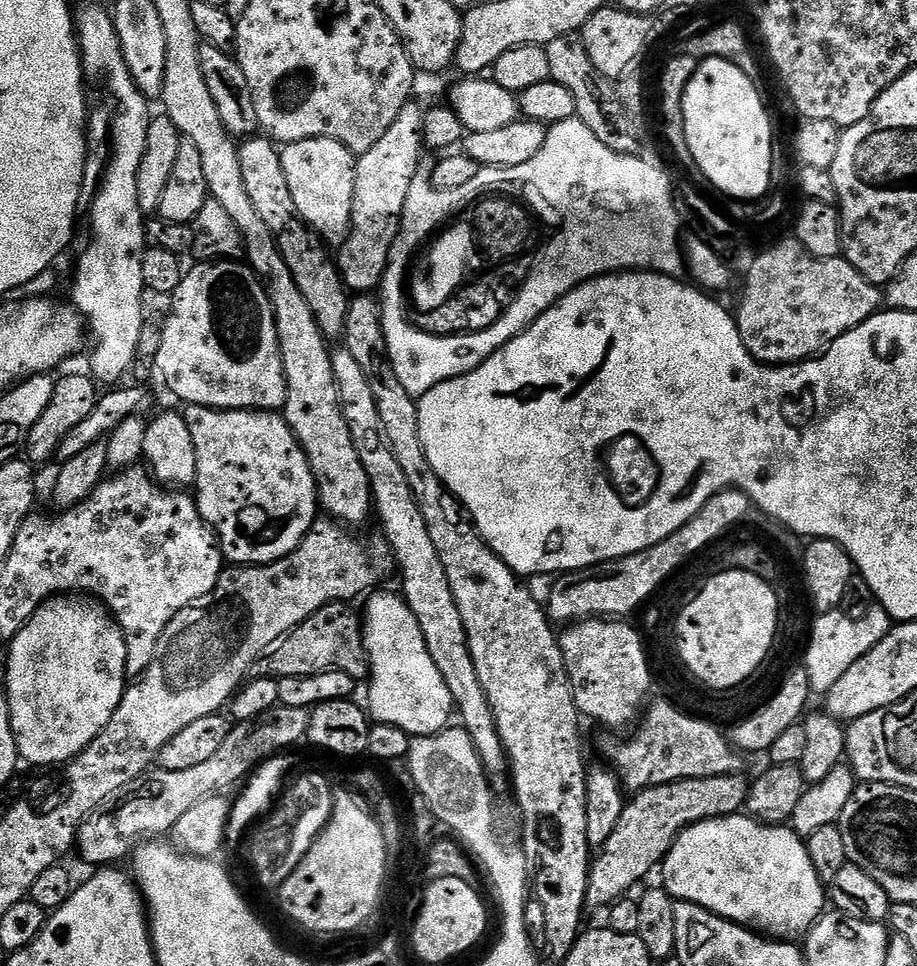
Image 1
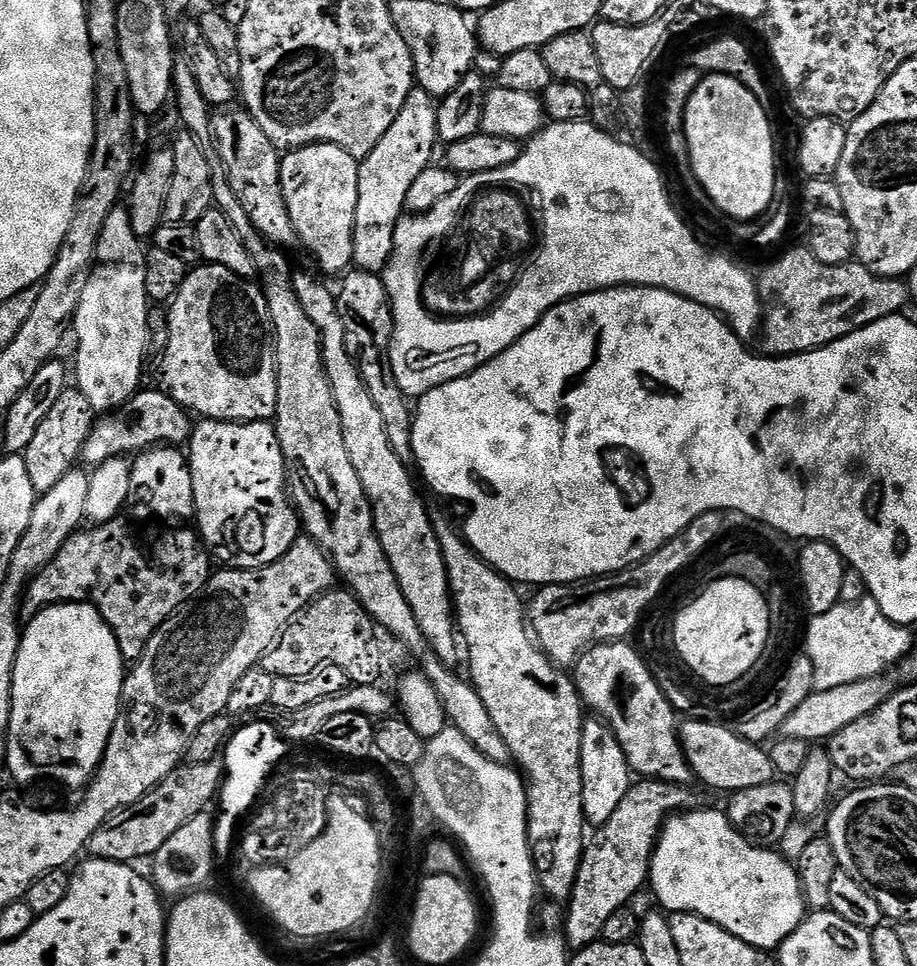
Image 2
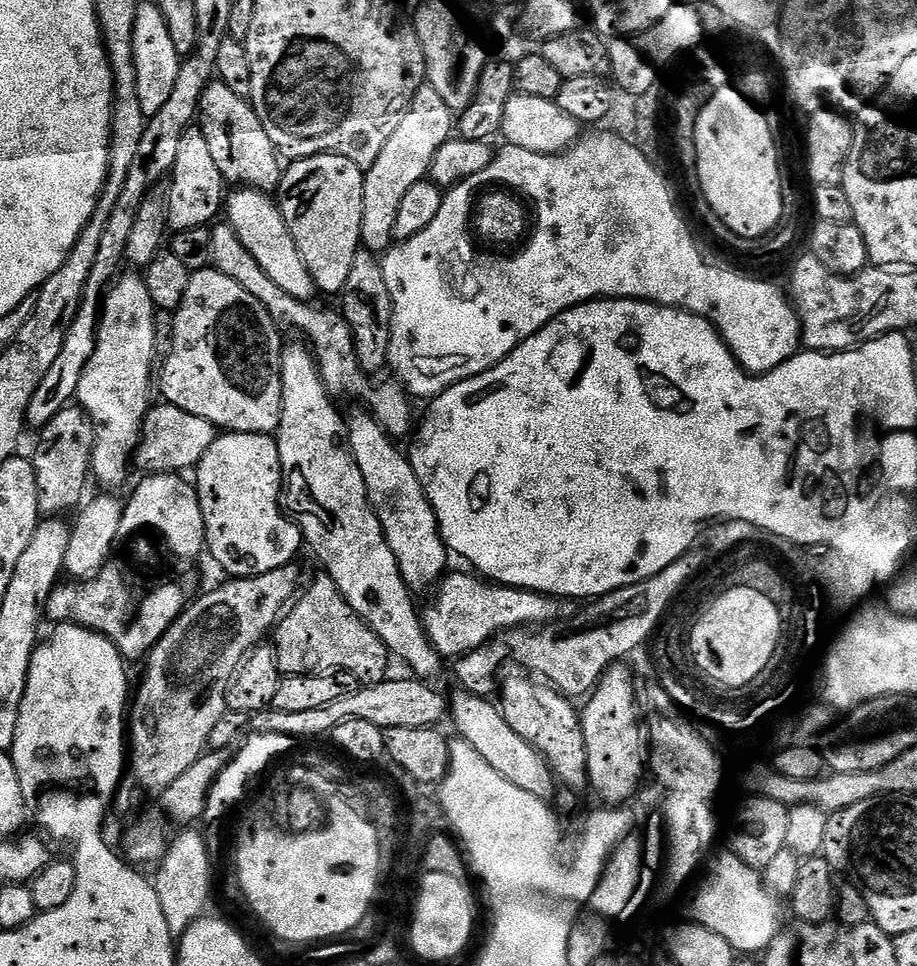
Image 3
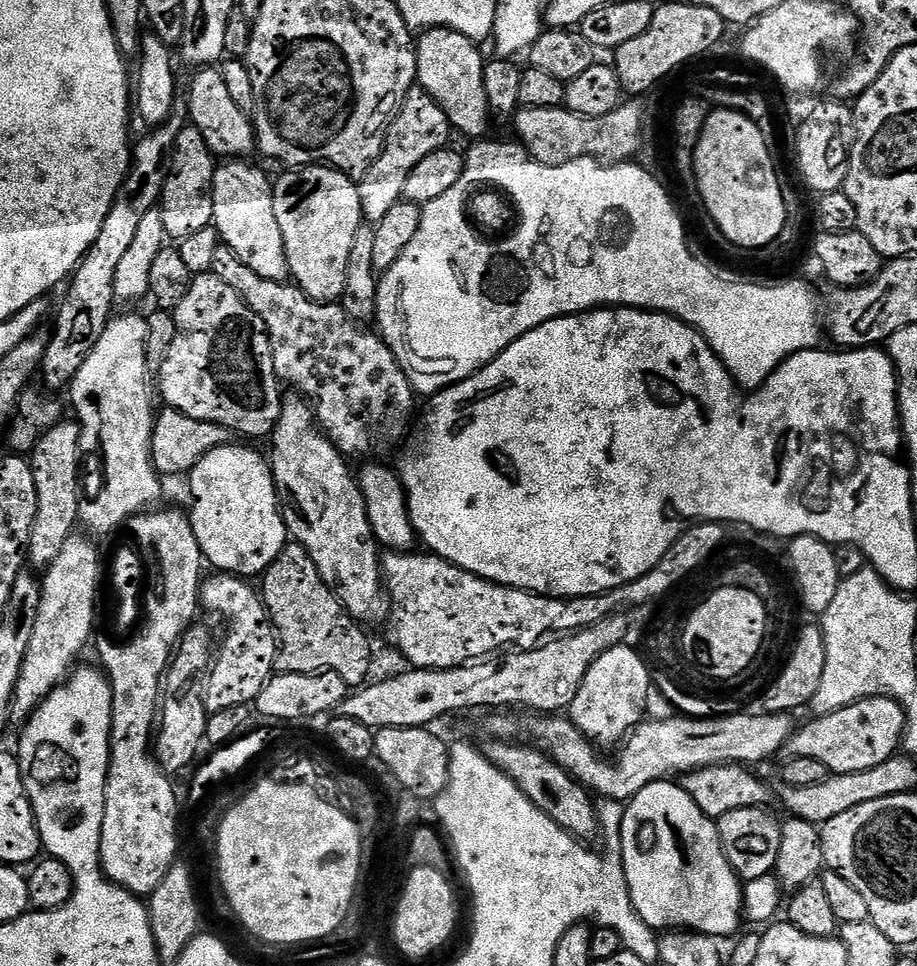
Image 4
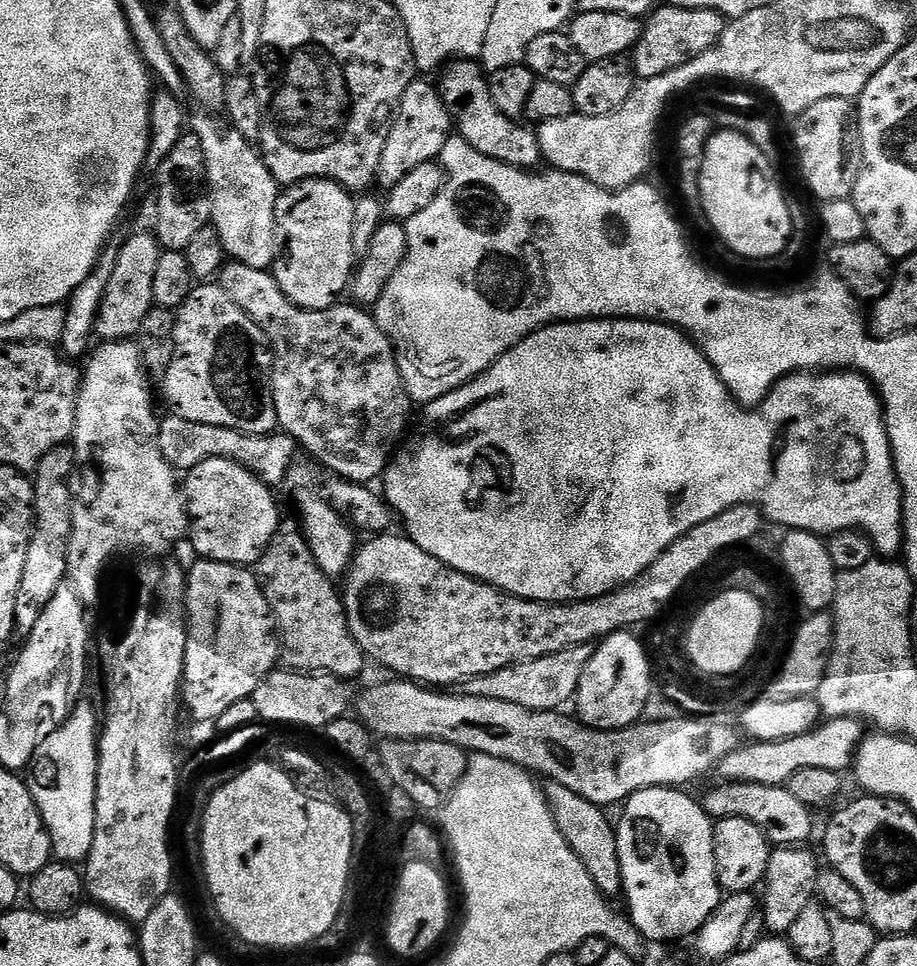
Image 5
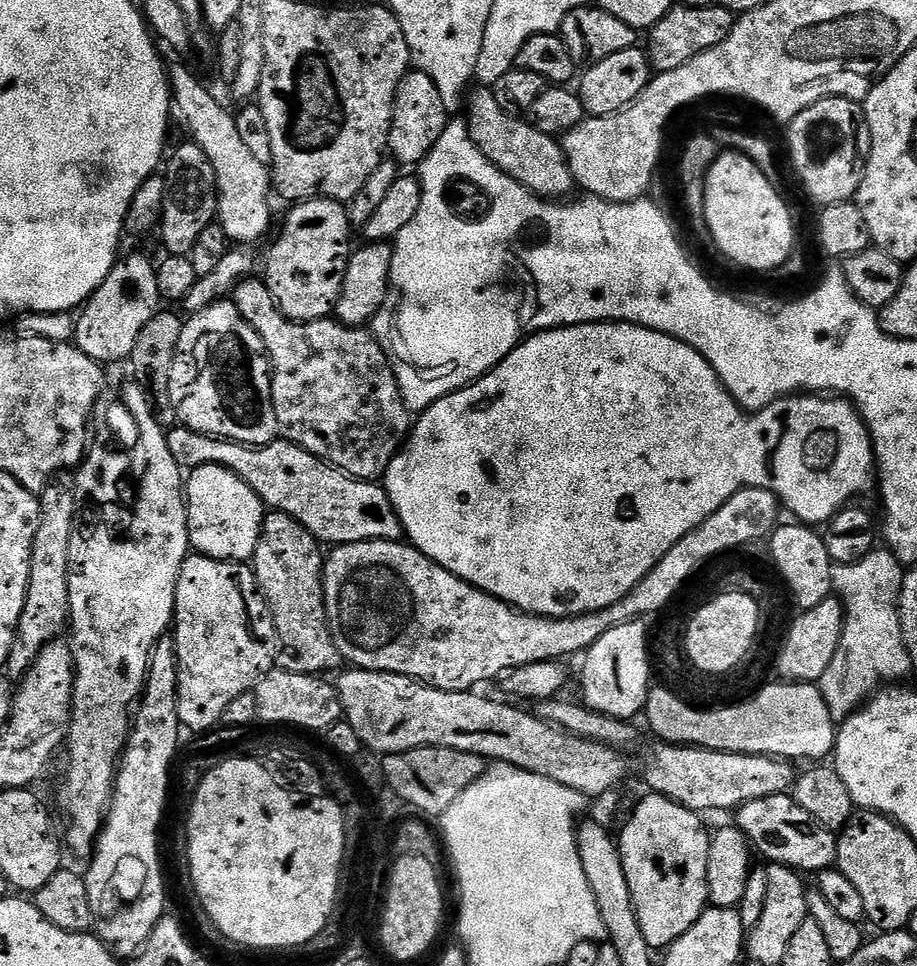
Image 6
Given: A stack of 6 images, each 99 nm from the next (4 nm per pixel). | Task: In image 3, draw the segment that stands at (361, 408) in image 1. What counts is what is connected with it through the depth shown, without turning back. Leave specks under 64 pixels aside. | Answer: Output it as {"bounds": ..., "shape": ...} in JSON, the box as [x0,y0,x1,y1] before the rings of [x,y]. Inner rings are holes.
{"bounds":[226,187,450,589],"shape":[[[237,187],[226,196],[226,222],[238,236],[242,246],[254,256],[254,262],[262,266],[266,278],[274,282],[290,298],[305,302],[317,295],[318,289],[312,275],[302,262],[302,254],[298,254],[298,246],[294,246],[294,238],[290,238],[290,230],[286,230],[286,222],[282,218],[277,201],[268,197],[269,193],[257,188]],[[356,410],[346,420],[346,443],[352,453],[352,463],[358,466],[362,482],[368,495],[384,540],[390,546],[398,562],[398,570],[409,589],[431,589],[445,573],[444,563],[450,560],[450,553],[444,547],[444,539],[436,527],[436,515],[412,469],[411,459],[395,448],[393,437],[389,436],[367,411]]]}

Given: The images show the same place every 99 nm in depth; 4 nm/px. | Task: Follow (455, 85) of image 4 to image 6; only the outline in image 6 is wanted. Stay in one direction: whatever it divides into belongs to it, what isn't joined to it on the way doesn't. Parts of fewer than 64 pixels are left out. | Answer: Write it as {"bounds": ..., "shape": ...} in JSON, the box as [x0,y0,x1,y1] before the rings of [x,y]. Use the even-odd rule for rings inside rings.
{"bounds":[466,87,574,197],"shape":[[[473,87],[466,100],[466,112],[467,110],[468,133],[474,146],[478,146],[478,150],[482,150],[482,154],[486,154],[486,158],[494,162],[494,166],[498,166],[498,170],[514,178],[514,182],[518,182],[535,196],[571,197],[568,195],[574,189],[572,171],[557,137],[542,134],[542,130],[534,130],[527,119],[506,114],[506,110],[498,106],[498,98],[494,98],[491,87]]]}

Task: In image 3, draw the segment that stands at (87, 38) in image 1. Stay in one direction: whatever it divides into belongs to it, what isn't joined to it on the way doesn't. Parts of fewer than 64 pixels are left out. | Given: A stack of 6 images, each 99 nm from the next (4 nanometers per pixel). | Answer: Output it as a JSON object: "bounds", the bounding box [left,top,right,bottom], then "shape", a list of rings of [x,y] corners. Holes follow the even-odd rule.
{"bounds":[75,275,156,490],"shape":[[[121,275],[107,289],[102,300],[102,307],[96,325],[96,348],[92,357],[86,362],[82,376],[78,382],[75,399],[92,422],[92,462],[90,472],[105,484],[105,489],[116,490],[128,476],[130,453],[135,449],[142,431],[142,421],[150,407],[148,400],[148,375],[153,375],[152,351],[156,348],[156,320],[152,317],[154,305],[146,290],[143,279],[139,275]]]}

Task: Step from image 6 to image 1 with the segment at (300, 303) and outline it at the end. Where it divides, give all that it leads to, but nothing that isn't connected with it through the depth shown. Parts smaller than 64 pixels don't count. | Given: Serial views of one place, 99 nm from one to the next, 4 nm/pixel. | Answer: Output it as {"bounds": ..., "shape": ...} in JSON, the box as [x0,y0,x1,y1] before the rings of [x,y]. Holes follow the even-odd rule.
{"bounds":[280,138,357,246],"shape":[[[306,138],[302,142],[285,144],[280,148],[282,170],[286,170],[286,182],[294,197],[298,214],[322,237],[329,246],[343,246],[352,229],[352,207],[354,206],[354,182],[356,181],[357,157],[342,142],[334,138]]]}

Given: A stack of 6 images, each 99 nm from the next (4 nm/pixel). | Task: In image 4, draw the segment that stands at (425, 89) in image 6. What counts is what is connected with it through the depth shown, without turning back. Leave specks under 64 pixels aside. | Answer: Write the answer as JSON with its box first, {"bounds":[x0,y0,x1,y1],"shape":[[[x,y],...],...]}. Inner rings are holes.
{"bounds":[359,87,450,222],"shape":[[[412,87],[396,119],[392,121],[391,128],[388,129],[380,157],[370,166],[364,179],[359,181],[360,210],[365,221],[379,222],[386,218],[387,212],[395,204],[400,203],[406,178],[410,178],[410,170],[414,170],[414,166],[418,166],[418,162],[422,162],[426,154],[445,147],[449,143],[448,132],[450,133],[450,125],[442,106],[431,100],[423,88]]]}

